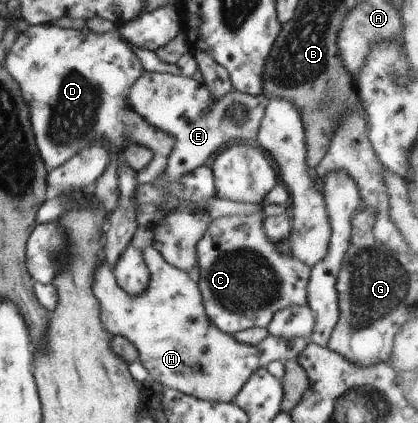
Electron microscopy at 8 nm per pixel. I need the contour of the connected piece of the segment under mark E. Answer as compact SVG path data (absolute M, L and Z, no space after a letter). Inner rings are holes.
M145 72L131 86L128 100L132 109L137 112L149 125L173 135L175 147L167 159L167 167L163 175L153 185L167 185L181 179L197 167L205 166L208 159L219 153L234 142L256 143L256 137L267 109L269 98L265 95L247 95L235 89L230 89L219 101L213 101L211 89L198 76L187 77L172 73ZM231 105L243 105L247 109L245 121L235 121L227 109Z

